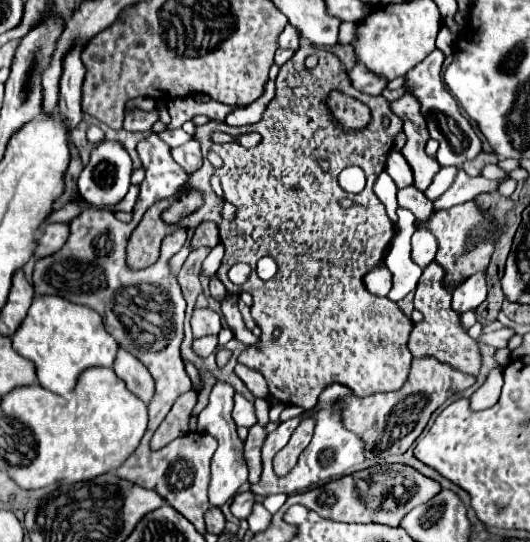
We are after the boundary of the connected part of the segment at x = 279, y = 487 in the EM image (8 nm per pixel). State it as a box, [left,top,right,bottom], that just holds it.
[251,383,365,497]

